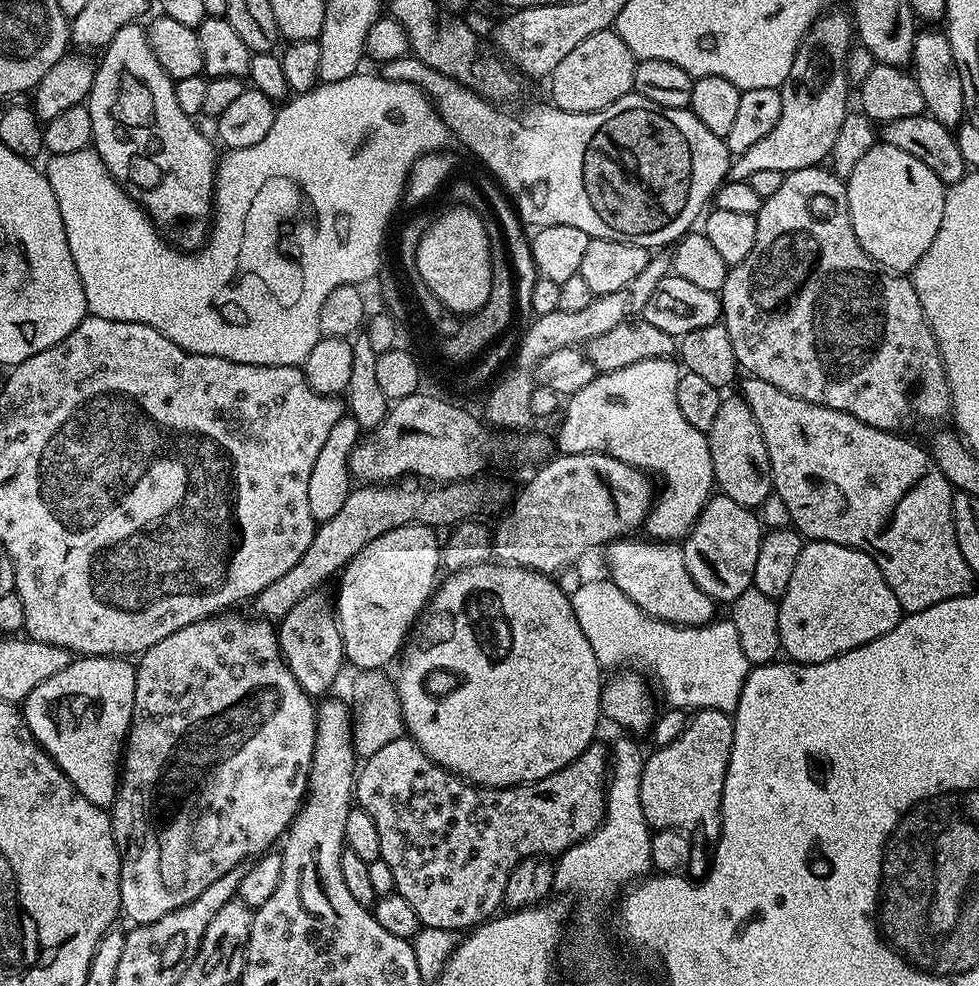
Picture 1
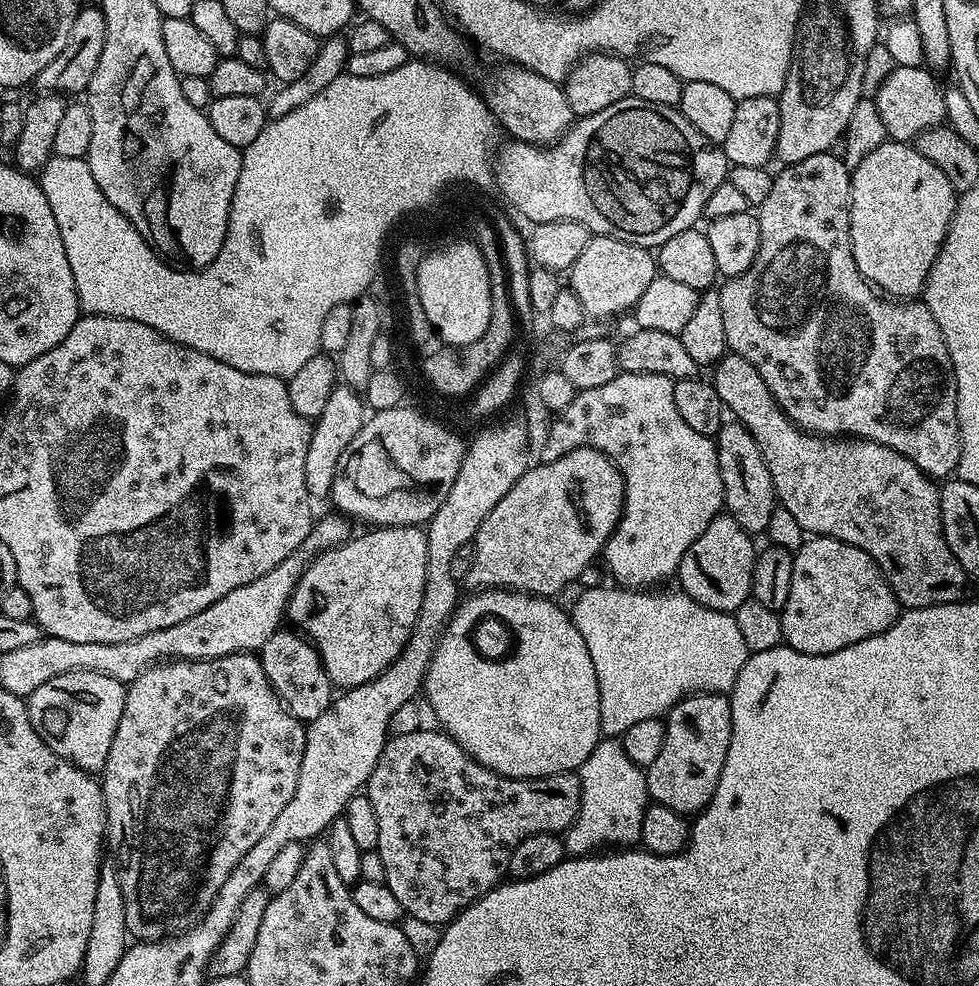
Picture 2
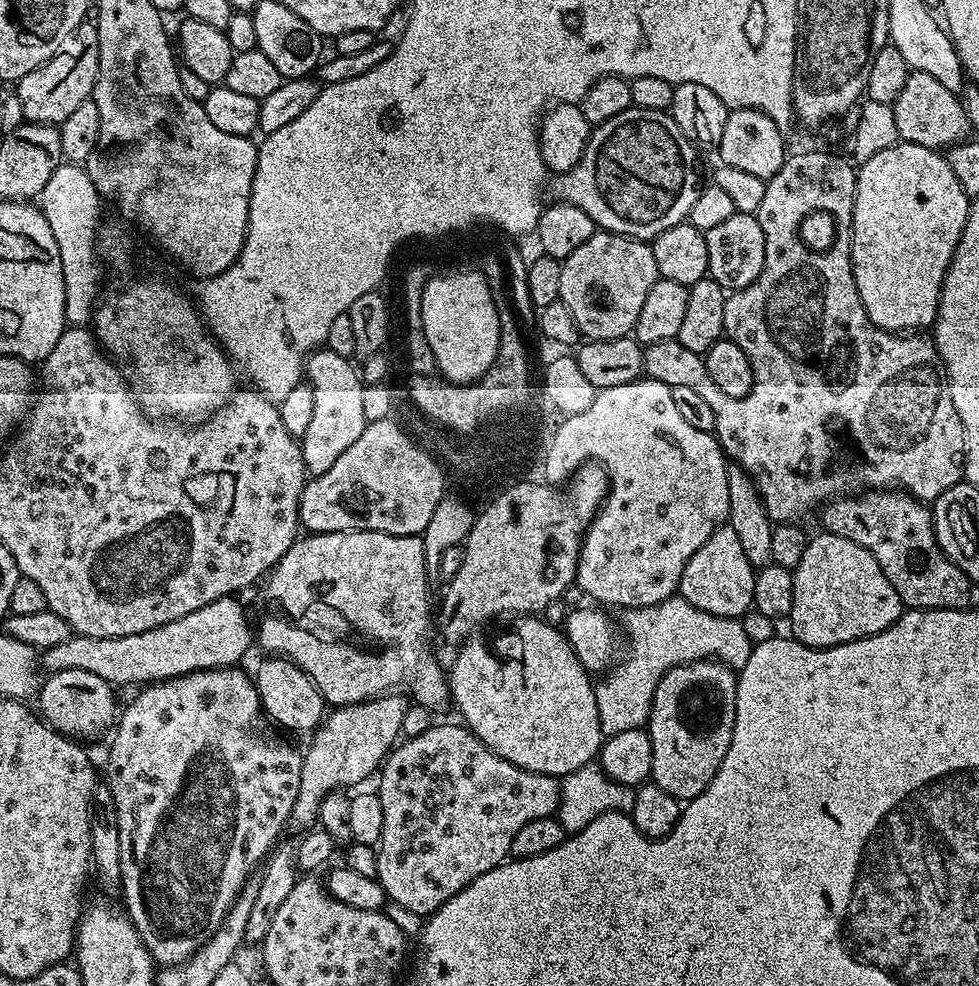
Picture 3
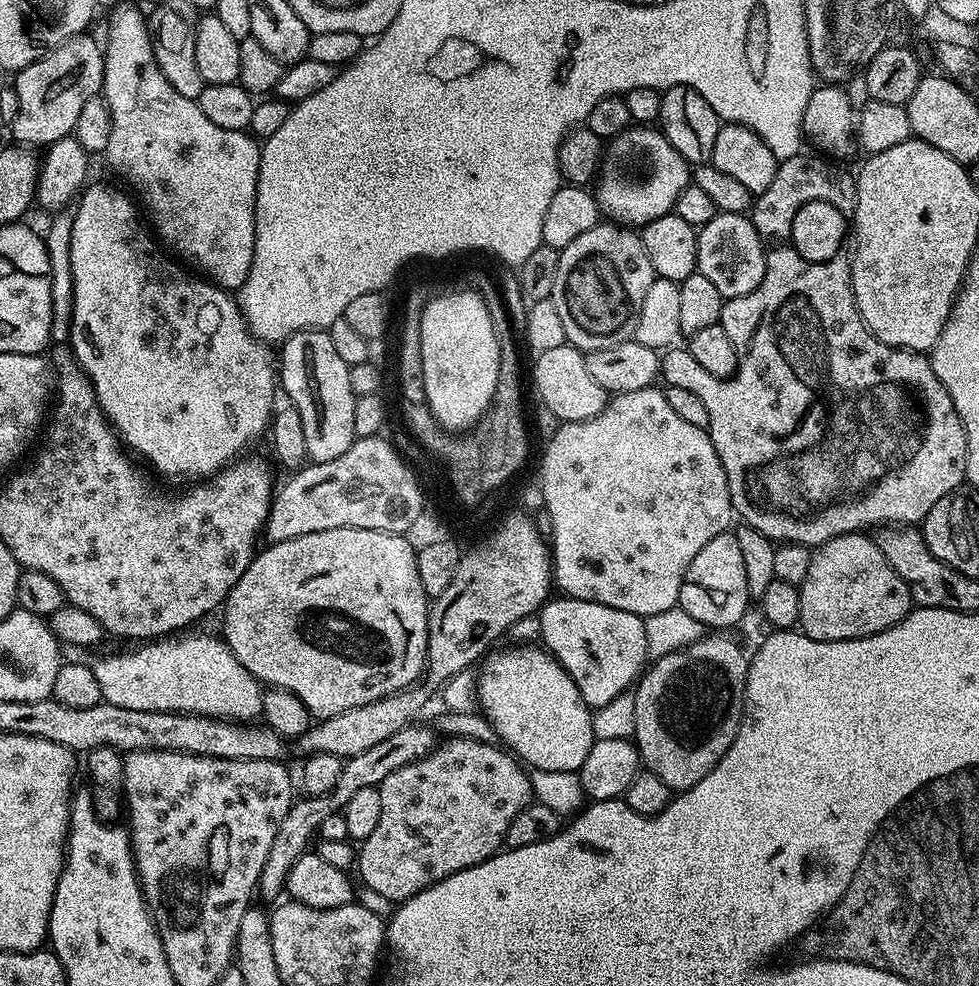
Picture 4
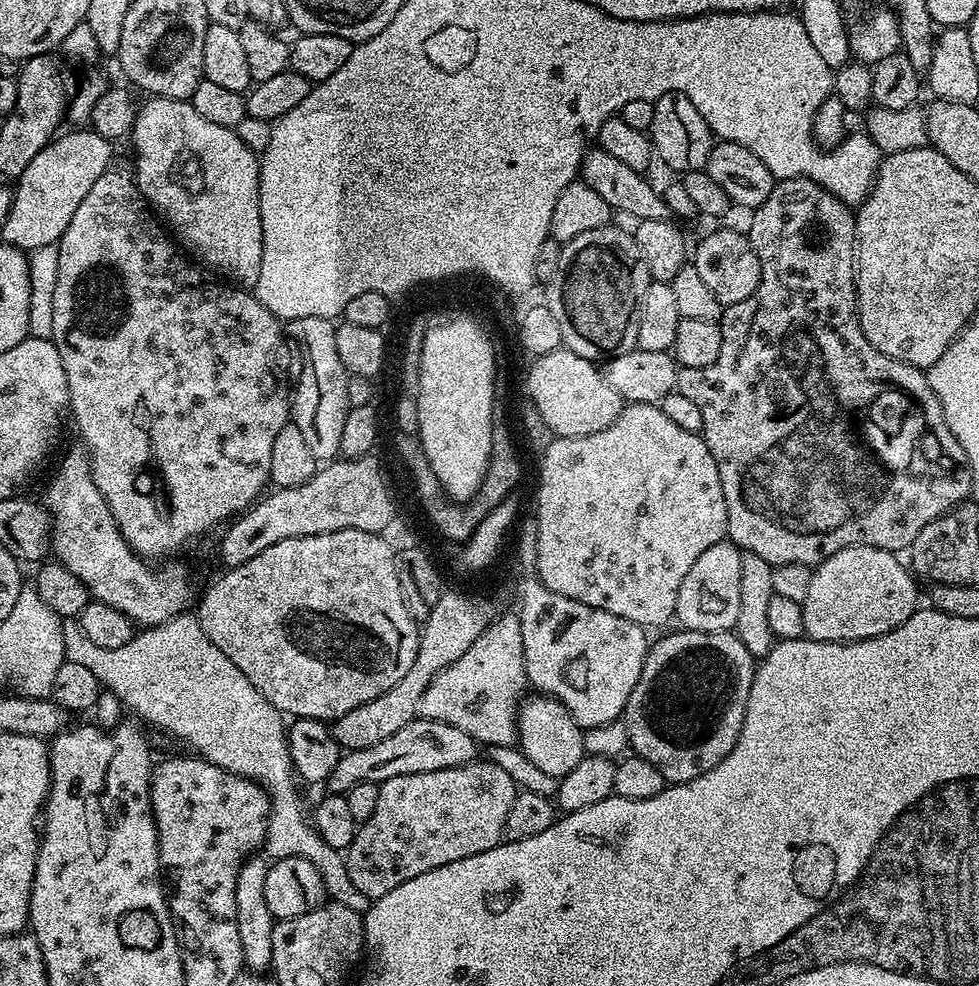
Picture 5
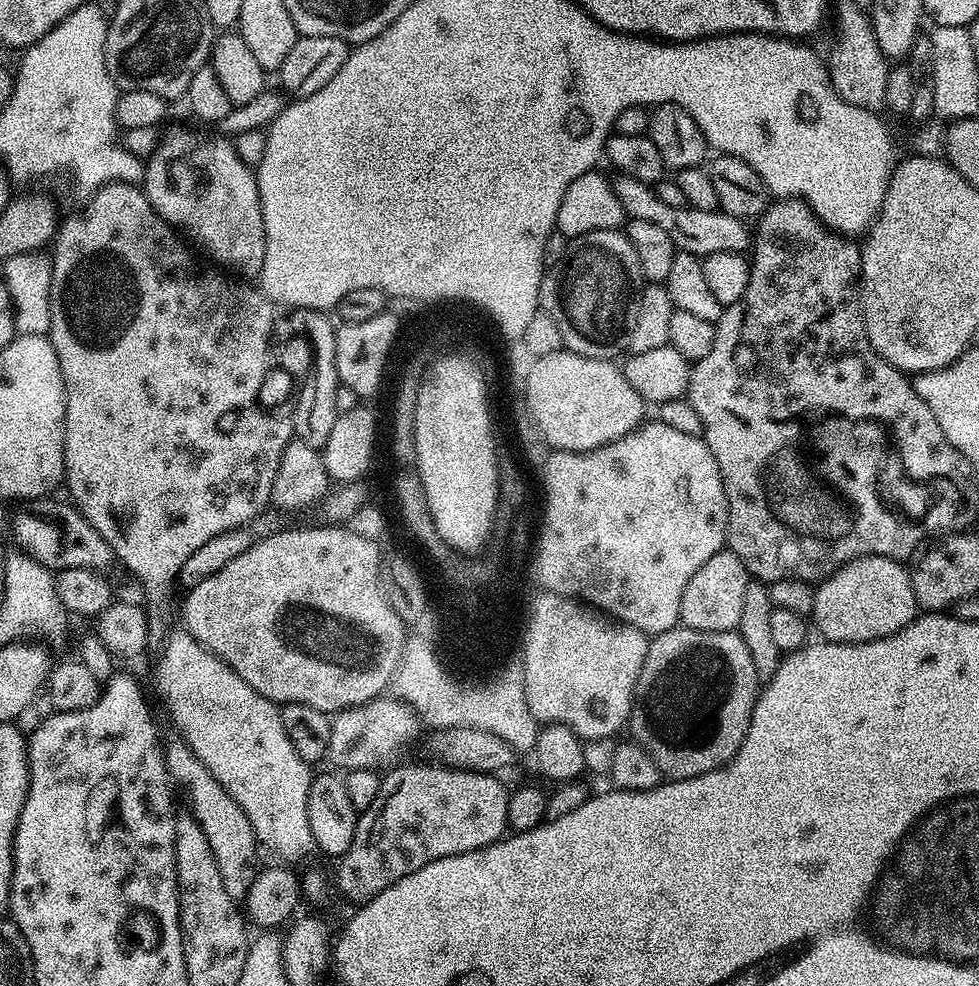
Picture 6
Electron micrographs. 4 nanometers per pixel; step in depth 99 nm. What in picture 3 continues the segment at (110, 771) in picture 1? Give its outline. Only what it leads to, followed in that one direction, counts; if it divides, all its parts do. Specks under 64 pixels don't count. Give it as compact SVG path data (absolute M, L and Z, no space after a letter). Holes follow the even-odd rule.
M87 670L53 672L38 689L38 712L45 724L64 736L96 736L99 732L107 733L117 719L118 704L116 708L116 696L112 692L115 692L113 685L98 678L98 674L89 674Z

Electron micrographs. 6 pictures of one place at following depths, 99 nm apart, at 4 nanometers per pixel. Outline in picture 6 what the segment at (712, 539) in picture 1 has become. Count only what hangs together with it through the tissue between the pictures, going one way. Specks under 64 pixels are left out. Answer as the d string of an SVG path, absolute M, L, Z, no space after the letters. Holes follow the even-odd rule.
M722 550L714 554L686 586L682 594L680 607L680 624L685 628L703 632L730 632L739 625L742 618L742 602L746 599L746 586L750 582L750 573L731 550Z

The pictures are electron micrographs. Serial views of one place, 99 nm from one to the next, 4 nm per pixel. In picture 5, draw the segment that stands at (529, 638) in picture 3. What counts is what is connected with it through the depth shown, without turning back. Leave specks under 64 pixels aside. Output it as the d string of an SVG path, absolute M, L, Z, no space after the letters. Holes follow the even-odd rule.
M544 694L533 695L533 700L525 699L518 713L518 744L523 748L526 758L546 770L554 777L565 776L578 766L584 755L584 738L582 729L576 719L568 712L566 706L555 698Z

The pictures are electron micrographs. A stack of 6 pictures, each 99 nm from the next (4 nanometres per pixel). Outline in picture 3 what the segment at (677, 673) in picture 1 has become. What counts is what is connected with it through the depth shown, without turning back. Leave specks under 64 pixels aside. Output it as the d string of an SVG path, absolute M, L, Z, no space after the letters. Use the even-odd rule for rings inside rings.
M679 594L654 606L623 609L621 616L624 617L618 624L623 639L628 639L628 653L621 664L613 663L595 685L598 722L605 737L647 725L654 690L674 666L711 658L738 670L746 666L746 658L750 658L754 647L739 619L706 614L706 610L698 610Z

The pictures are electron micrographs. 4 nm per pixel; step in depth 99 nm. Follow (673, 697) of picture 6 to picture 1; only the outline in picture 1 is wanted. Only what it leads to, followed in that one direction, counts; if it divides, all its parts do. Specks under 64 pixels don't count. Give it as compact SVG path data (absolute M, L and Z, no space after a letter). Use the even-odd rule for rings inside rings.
M705 708L689 719L687 726L664 748L656 748L645 759L642 770L642 814L646 814L649 829L678 828L693 830L700 824L700 836L709 842L720 838L720 803L726 770L730 762L730 750L734 742L733 717L726 712Z

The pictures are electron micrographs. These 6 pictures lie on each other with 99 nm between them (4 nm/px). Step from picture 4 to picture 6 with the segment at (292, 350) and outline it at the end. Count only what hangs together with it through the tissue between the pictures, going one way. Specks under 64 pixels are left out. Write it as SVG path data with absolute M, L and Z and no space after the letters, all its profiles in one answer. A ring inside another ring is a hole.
M293 308L288 310L288 320L280 316L280 328L304 328L304 332L312 332L312 340L316 340L316 376L312 376L312 384L304 388L304 400L300 400L300 416L292 419L295 439L306 442L310 446L323 449L326 438L330 438L330 430L334 430L334 422L338 415L334 406L334 390L341 384L336 369L334 346L336 345L337 325L327 311L318 308Z

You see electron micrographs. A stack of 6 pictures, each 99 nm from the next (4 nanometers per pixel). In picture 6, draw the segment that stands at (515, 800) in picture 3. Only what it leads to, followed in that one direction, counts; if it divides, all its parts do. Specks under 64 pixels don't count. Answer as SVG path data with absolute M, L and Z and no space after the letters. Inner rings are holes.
M401 763L399 766L393 767L389 771L393 772L381 779L378 798L374 798L374 802L370 802L370 806L366 811L359 813L356 829L354 830L354 842L350 842L350 850L346 850L346 854L339 857L337 864L340 865L336 868L336 888L346 899L353 900L353 905L359 906L368 900L374 899L378 894L382 894L382 890L386 890L394 882L406 878L406 874L414 874L414 870L422 870L422 866L426 866L438 858L457 856L463 852L478 850L479 848L486 847L488 844L494 844L505 835L508 828L508 797L510 795L510 788L507 788L499 780L501 779L499 775L490 772L465 771L462 768L453 766L431 768L428 764L403 764Z

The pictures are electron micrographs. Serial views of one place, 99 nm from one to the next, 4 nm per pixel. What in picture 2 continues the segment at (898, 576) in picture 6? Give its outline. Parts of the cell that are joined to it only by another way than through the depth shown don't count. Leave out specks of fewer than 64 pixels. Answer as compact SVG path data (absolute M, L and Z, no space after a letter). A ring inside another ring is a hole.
M812 536L811 538L805 539L804 545L794 553L792 565L794 566L794 574L790 574L790 598L786 598L786 606L779 613L779 618L783 643L787 645L787 647L798 650L802 654L832 656L834 650L842 650L854 642L862 642L866 638L886 632L888 627L896 623L902 615L902 605L900 601L896 599L894 590L888 585L888 580L882 574L882 570L876 565L874 558L870 558L870 554L866 554L866 550L858 550L858 546L850 546L846 542L835 540L829 536Z

